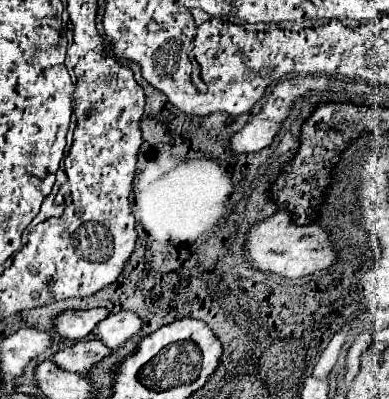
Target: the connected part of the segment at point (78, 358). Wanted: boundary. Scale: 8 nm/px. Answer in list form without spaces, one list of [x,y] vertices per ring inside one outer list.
[[[92,339],[92,341],[78,341],[72,347],[56,351],[50,357],[50,361],[56,363],[58,367],[62,367],[64,371],[80,373],[80,371],[90,369],[94,363],[98,363],[108,353],[110,353],[110,349],[106,345],[102,345],[98,339]]]

